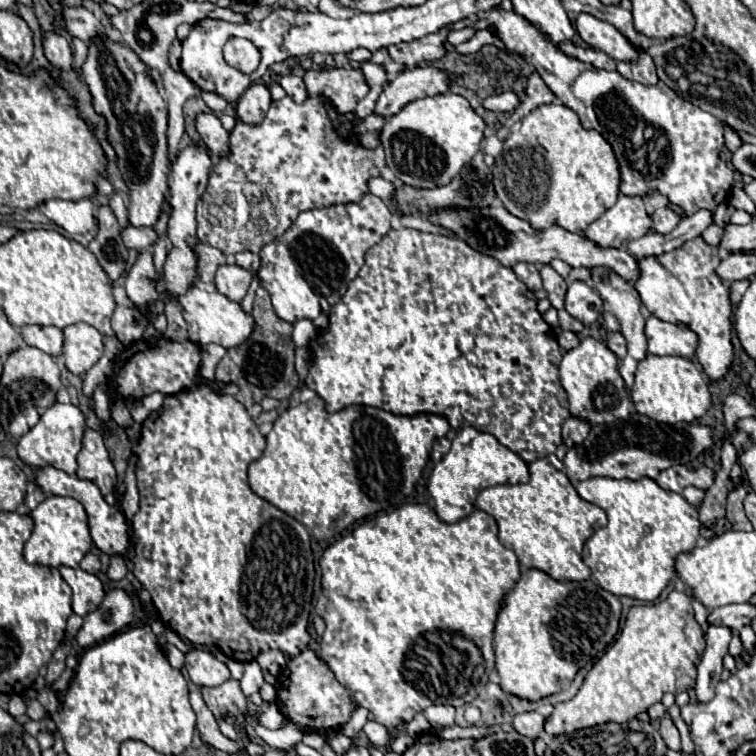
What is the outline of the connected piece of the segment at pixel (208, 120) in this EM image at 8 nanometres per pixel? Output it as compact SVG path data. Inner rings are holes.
M198 113L196 115L196 129L204 141L204 145L216 153L226 155L226 143L228 143L228 131L222 127L220 119L214 113Z

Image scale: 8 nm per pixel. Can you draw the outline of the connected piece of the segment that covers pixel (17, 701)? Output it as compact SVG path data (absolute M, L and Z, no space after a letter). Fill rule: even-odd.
M12 695L12 697L10 697L8 713L10 713L12 717L18 717L18 715L24 715L24 713L26 713L26 703L22 701L20 695Z

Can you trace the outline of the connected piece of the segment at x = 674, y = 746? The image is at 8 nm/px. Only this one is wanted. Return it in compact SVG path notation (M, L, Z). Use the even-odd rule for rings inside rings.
M668 715L660 721L660 735L662 735L664 743L668 745L668 749L680 751L680 733L678 733L674 721Z

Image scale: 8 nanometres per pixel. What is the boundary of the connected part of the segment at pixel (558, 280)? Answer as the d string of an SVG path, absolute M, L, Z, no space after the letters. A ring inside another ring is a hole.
M542 265L540 269L542 281L544 281L544 289L548 291L548 299L552 303L552 307L556 309L564 309L564 295L566 295L566 281L550 267L550 265Z

